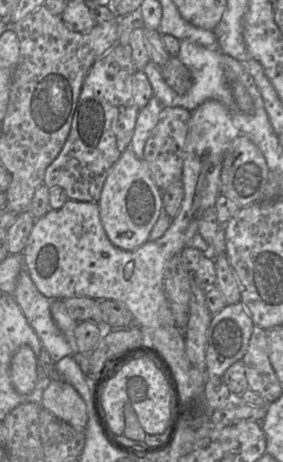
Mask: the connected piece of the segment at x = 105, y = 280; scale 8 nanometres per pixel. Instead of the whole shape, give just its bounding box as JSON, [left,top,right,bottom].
[22,101,241,418]

